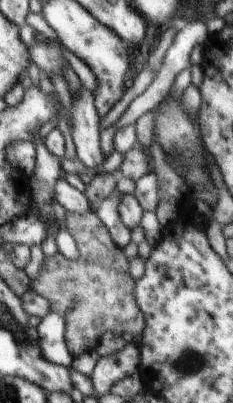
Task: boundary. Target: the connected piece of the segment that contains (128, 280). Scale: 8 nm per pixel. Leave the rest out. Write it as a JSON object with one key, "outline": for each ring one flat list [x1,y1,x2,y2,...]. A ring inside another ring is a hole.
{"outline":[[92,209,79,214,67,211,65,214,67,231,74,238,80,255,76,260,68,260,59,252,51,256,45,255,39,278,30,280,30,290,44,296,49,301,51,311,65,319,66,343,74,358,86,350,98,349,98,344,110,336,130,333,139,340,145,328,145,319,136,305,133,292,135,281,128,272,129,262,124,254,125,249,113,242,108,228]]}

